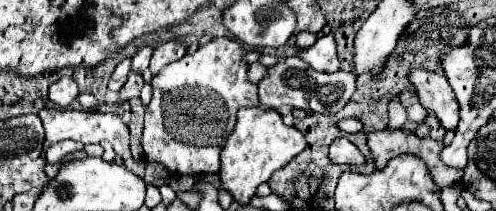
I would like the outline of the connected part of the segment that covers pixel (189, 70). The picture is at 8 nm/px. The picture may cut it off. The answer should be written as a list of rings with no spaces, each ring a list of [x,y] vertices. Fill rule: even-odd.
[[[228,37],[212,39],[196,53],[184,55],[180,61],[166,65],[152,77],[152,101],[144,115],[142,149],[148,163],[160,163],[170,175],[208,175],[220,169],[220,151],[234,129],[236,111],[240,107],[258,107],[258,85],[248,81],[248,63],[244,61],[246,49]]]

